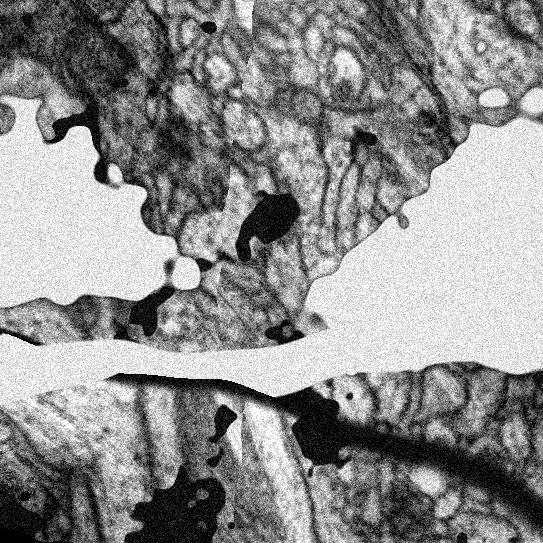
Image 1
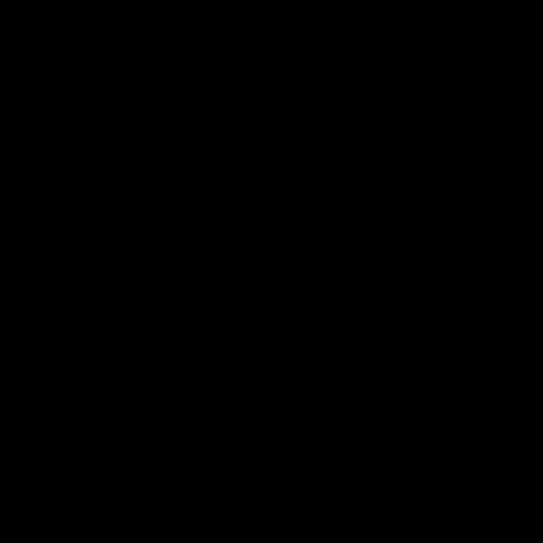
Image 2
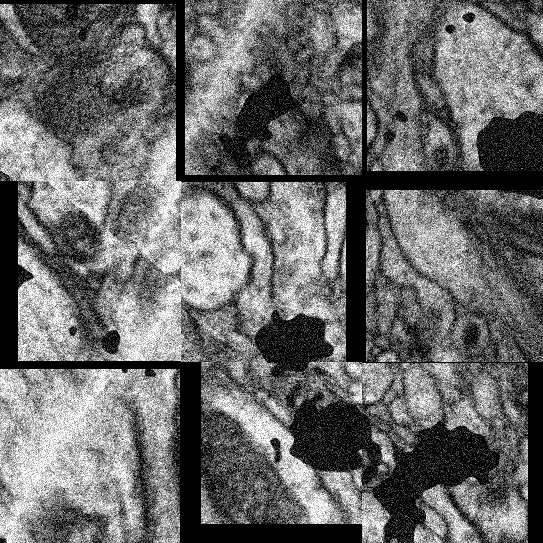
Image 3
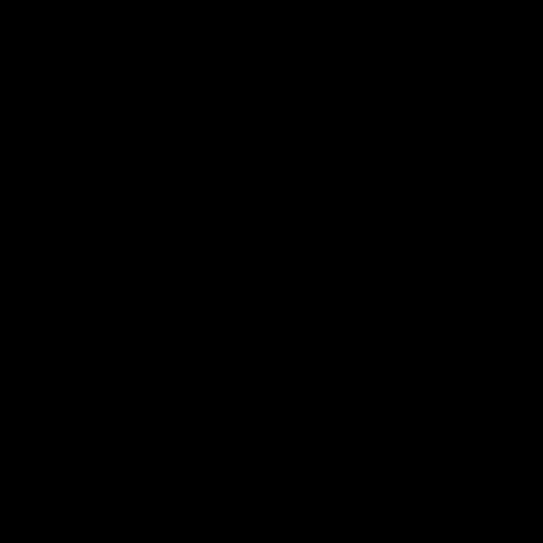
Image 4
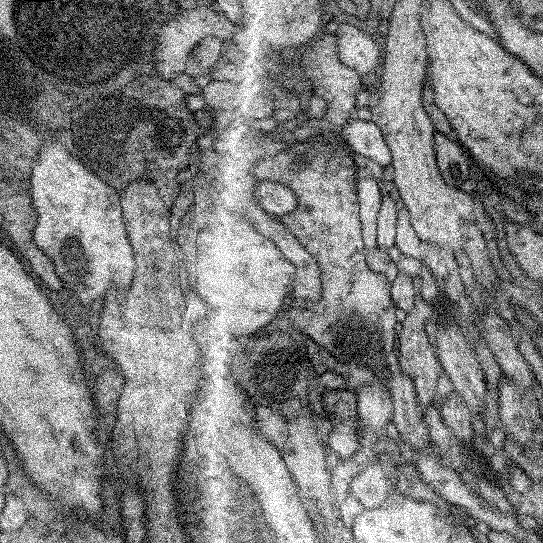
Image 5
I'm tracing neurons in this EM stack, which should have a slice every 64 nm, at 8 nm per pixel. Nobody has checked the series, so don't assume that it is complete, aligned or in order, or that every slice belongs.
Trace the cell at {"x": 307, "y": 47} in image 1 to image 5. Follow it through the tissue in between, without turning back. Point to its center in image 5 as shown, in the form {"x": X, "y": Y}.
{"x": 354, "y": 49}

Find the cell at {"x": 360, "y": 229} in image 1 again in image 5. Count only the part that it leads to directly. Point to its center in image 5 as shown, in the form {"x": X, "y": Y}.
{"x": 405, "y": 264}

